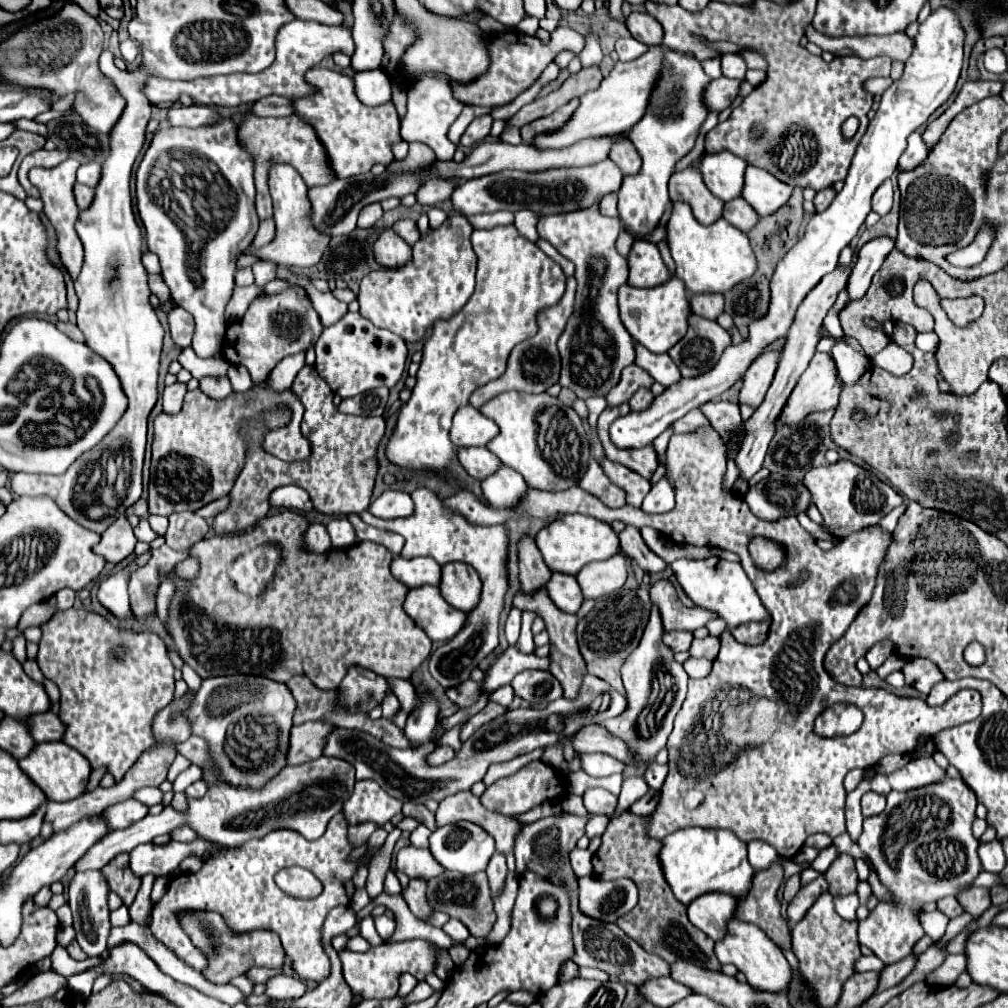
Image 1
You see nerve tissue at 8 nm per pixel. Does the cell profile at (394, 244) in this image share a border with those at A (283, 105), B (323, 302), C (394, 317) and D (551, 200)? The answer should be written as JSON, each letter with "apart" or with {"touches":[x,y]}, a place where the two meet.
{"A":"apart","B":"apart","C":{"touches":[404,263]},"D":"apart"}

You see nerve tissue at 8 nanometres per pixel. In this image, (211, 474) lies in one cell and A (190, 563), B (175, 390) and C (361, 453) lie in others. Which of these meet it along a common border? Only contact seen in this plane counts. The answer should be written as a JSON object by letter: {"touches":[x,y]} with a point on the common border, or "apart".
{"A":"apart","B":{"touches":[180,407]},"C":{"touches":[301,433]}}

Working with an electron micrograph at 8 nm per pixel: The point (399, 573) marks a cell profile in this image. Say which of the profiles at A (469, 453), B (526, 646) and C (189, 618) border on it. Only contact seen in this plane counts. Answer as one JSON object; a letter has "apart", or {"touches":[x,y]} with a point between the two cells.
{"A":"apart","B":"apart","C":{"touches":[396,578]}}

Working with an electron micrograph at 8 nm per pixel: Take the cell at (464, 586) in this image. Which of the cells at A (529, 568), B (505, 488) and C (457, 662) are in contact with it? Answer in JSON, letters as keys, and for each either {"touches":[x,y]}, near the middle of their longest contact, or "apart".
{"A":"apart","B":"apart","C":{"touches":[478,576]}}

